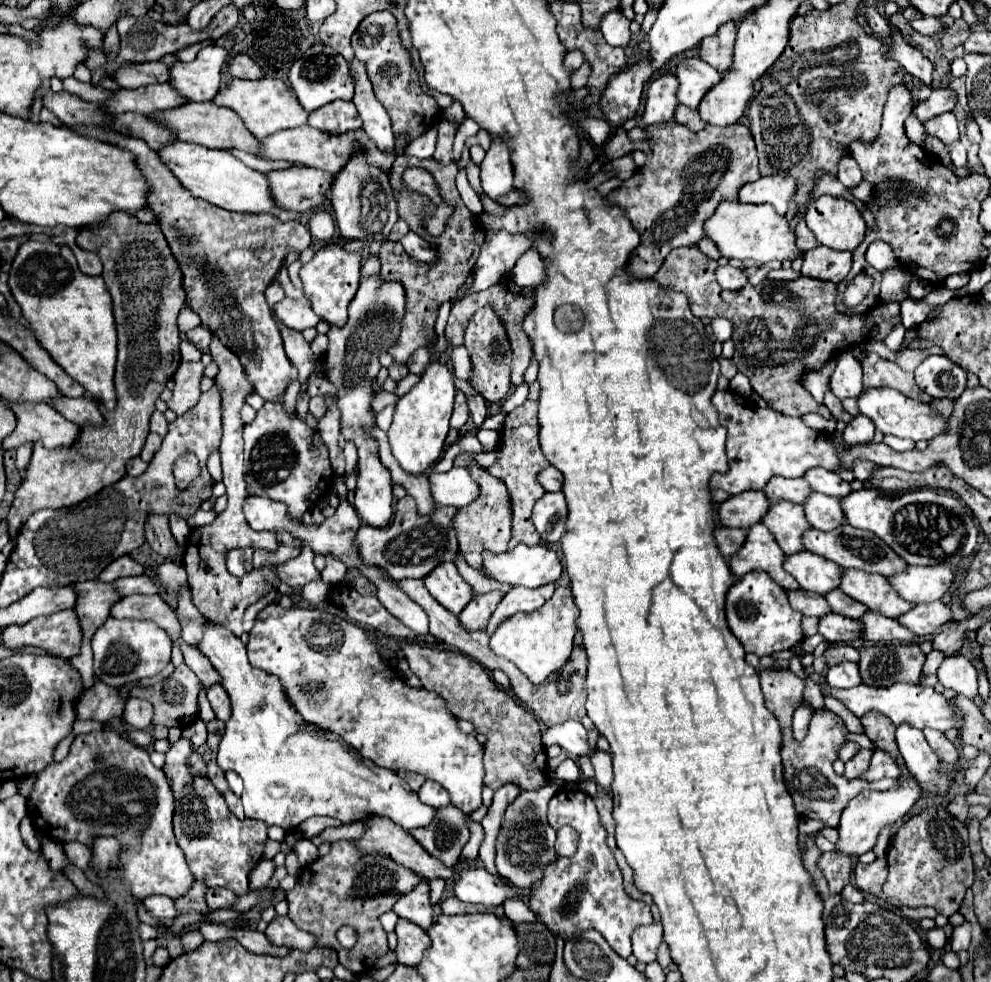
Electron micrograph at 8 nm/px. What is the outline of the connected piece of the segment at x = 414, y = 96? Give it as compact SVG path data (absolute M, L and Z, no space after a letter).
M390 12L368 14L352 36L352 48L356 52L356 58L362 60L368 68L374 94L392 118L394 134L406 134L412 140L426 132L426 128L436 122L438 106L434 98L424 94L418 84L418 74L410 62L410 54L400 42L396 18Z

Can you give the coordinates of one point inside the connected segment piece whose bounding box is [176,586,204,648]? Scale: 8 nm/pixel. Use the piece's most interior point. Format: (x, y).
(193, 621)

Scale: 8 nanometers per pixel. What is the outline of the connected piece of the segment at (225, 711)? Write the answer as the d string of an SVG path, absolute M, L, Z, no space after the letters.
M218 684L210 686L208 688L208 700L210 700L210 704L212 704L214 712L216 712L216 718L222 720L222 722L226 722L228 716L230 716L230 712L232 712L226 690L222 686L218 686Z

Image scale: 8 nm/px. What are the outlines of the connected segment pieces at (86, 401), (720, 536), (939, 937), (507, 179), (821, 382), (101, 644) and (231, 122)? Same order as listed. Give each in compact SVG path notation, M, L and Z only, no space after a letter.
M88 396L82 398L64 398L52 400L52 406L70 422L78 426L88 426L88 424L102 424L104 418L96 406L96 402Z
M716 528L714 530L714 538L718 542L718 548L720 548L722 556L724 558L730 558L730 556L734 556L742 548L742 544L746 540L746 530L738 530L738 528Z
M934 928L934 930L930 930L930 932L926 934L926 940L928 940L928 944L930 944L932 948L944 948L944 944L946 944L946 934L944 934L942 928Z
M500 140L492 142L490 150L486 152L486 158L482 160L480 180L484 194L488 194L490 198L500 198L512 190L514 170L510 164L508 148Z
M830 360L820 370L810 370L810 372L804 374L804 386L814 396L814 400L818 404L822 404L822 400L824 400L824 392L828 388L828 380L830 380L830 376L834 372L834 366L836 366L836 362Z
M110 616L92 638L96 678L114 688L122 688L140 678L152 678L168 666L170 648L172 640L158 624L146 620L118 620Z
M188 102L184 106L172 108L172 110L154 112L150 116L164 120L170 126L170 130L176 132L178 138L184 142L194 142L194 144L202 144L206 148L224 148L224 150L240 148L252 156L258 156L258 152L260 152L260 142L244 128L244 122L240 120L240 116L236 116L236 112L232 112L230 108L216 106L212 102L206 102L206 104Z

